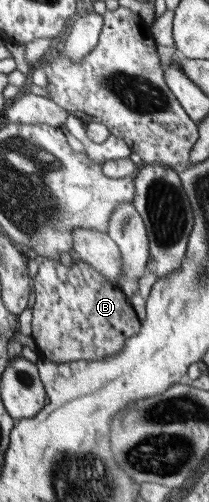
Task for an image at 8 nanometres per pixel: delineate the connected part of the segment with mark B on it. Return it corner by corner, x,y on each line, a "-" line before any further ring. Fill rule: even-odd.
44,258
41,265
38,267
38,273
34,280
33,291
35,291
35,303
33,304
33,319
32,319
32,337
35,340
40,359
45,358
46,360
53,360
54,362
71,362
71,361
97,361
112,355
115,355
123,346
124,343
129,339
129,337
133,337
136,333
139,333
139,330
142,327
142,322
137,318
137,314
135,314
135,310
131,306
129,299
126,295
116,287
114,283
107,281
96,271
95,268
91,267
87,262
83,262
82,260
77,263
74,261
73,266
71,268
64,266
59,261
55,259
47,259

